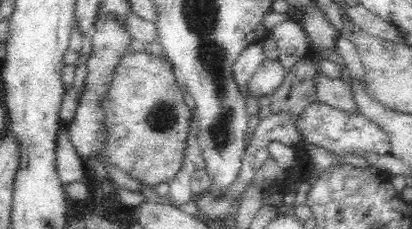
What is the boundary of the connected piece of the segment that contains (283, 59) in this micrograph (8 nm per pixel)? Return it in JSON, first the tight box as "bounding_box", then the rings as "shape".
{"bounding_box":[271,18,310,70],"shape":[[[293,18],[271,28],[271,36],[279,47],[280,63],[288,70],[298,60],[310,55],[309,39],[299,22]]]}

